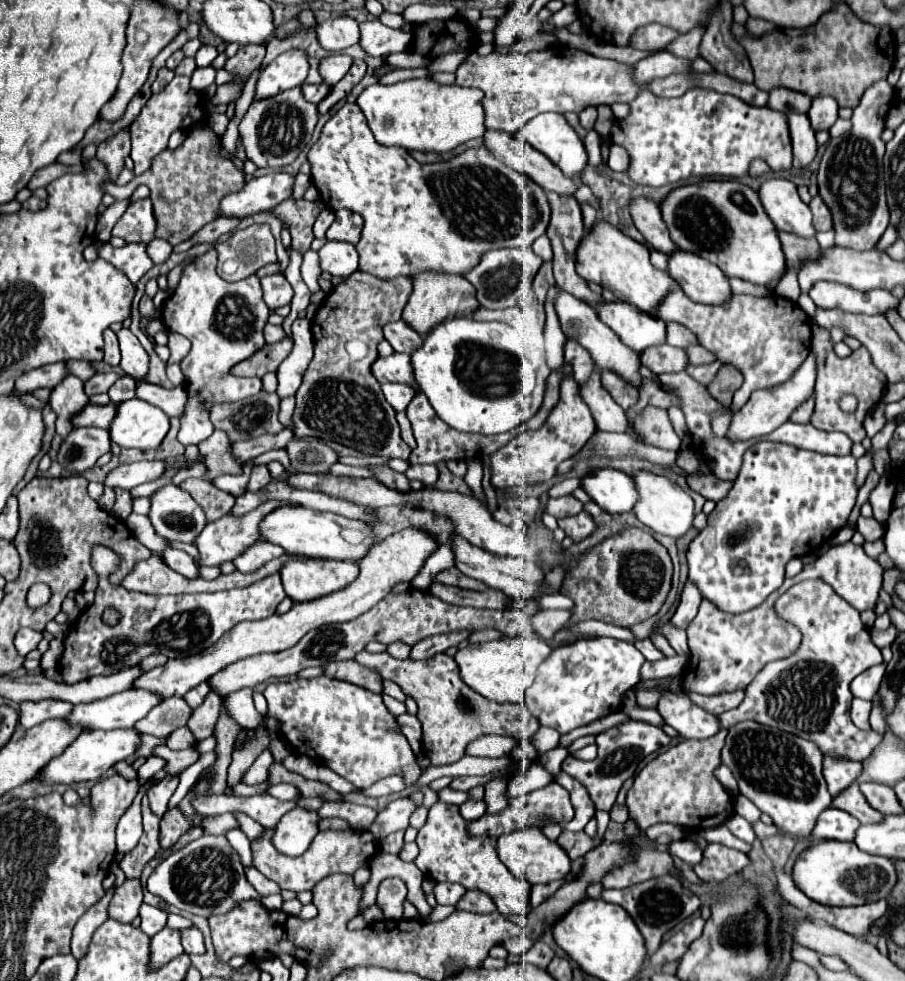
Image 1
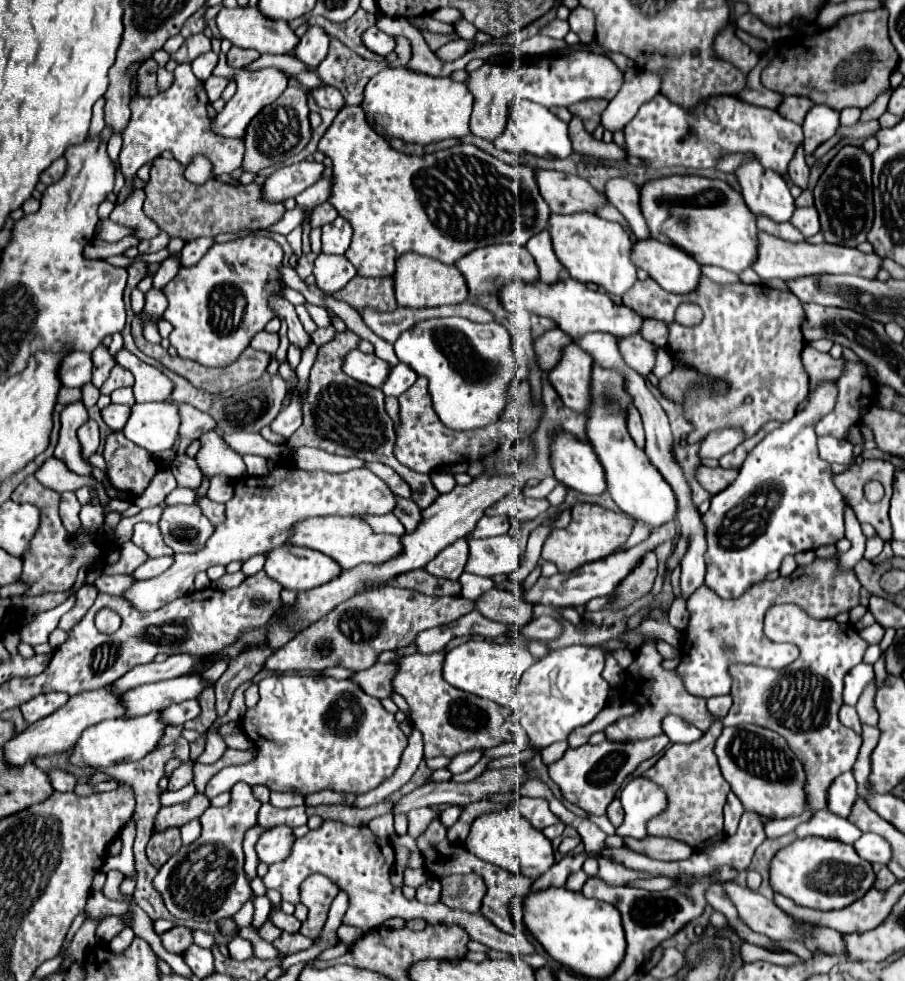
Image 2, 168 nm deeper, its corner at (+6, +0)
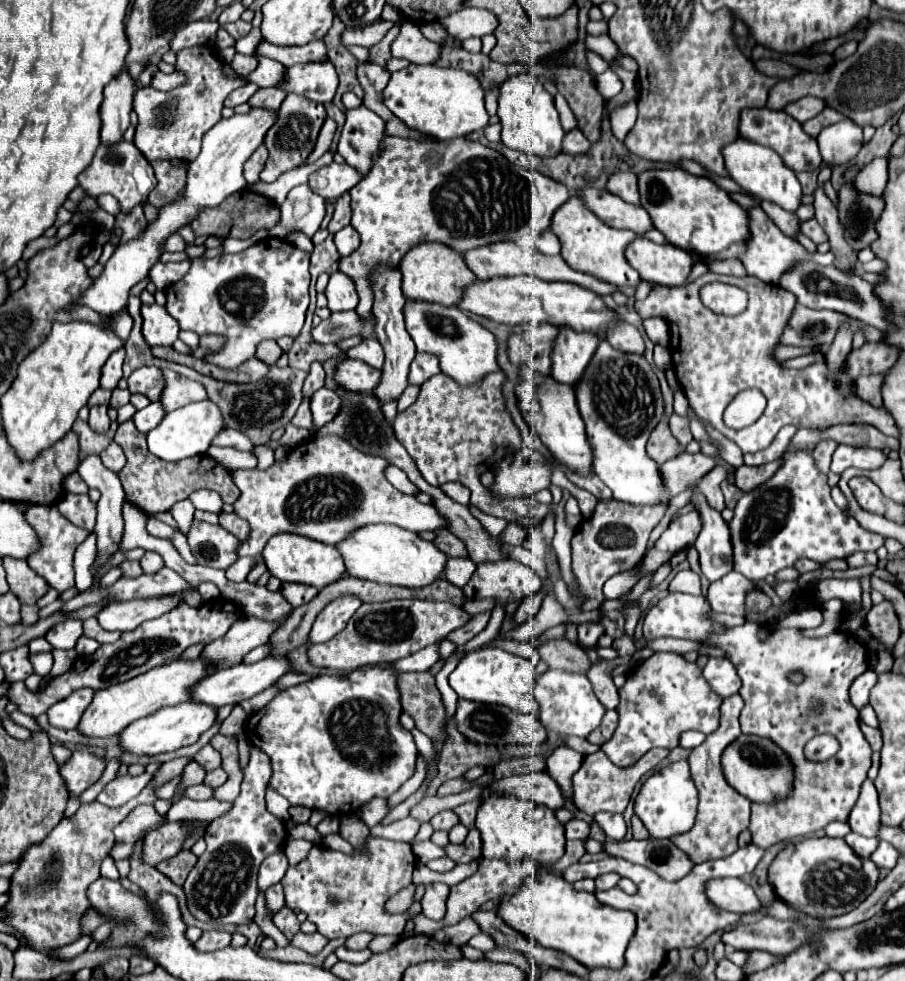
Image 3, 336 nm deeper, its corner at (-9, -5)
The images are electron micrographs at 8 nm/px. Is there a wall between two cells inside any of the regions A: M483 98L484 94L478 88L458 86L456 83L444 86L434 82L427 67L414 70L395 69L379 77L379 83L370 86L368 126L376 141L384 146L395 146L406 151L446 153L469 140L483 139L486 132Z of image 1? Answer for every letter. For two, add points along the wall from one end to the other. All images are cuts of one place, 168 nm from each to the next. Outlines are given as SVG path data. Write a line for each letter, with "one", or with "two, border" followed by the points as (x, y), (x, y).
A: two, border (430, 77), (411, 78), (388, 84), (378, 83)

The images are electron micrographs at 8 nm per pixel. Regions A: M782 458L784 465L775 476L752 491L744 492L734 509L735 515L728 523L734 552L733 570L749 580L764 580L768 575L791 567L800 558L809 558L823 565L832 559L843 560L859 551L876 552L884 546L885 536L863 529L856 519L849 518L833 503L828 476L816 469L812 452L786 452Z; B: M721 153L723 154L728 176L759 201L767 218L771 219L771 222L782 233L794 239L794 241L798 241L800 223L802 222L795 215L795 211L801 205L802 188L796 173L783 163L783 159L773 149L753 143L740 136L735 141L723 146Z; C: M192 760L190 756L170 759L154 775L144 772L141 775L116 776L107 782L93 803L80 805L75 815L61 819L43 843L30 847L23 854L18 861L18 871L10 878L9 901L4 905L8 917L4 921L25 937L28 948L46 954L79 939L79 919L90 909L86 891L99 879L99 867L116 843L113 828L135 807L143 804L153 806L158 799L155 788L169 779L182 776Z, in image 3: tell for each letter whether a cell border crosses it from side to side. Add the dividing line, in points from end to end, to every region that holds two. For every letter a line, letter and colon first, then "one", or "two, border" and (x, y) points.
A: one
B: two, border (759, 201), (769, 200), (794, 213)
C: two, border (154, 775), (144, 789), (120, 806), (109, 807), (96, 801)

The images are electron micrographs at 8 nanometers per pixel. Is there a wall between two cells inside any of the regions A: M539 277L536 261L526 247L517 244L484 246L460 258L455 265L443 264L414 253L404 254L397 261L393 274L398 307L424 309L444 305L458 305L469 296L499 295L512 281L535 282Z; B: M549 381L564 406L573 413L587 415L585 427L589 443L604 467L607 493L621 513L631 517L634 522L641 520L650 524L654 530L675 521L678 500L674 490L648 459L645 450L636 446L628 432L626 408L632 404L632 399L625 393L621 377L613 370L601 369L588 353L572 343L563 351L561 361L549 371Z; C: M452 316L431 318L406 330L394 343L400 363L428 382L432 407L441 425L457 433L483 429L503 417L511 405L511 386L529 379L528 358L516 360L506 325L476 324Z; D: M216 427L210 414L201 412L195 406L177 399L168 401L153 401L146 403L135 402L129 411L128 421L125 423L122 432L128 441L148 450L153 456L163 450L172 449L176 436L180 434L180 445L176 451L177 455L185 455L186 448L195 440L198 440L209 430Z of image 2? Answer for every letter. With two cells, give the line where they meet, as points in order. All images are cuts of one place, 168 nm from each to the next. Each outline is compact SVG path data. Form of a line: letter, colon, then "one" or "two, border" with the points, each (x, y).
A: two, border (455, 264), (455, 267), (465, 281), (469, 295)
B: two, border (594, 363), (591, 369), (593, 399), (587, 415)
C: one
D: two, border (166, 402), (171, 403), (177, 409), (179, 433)

